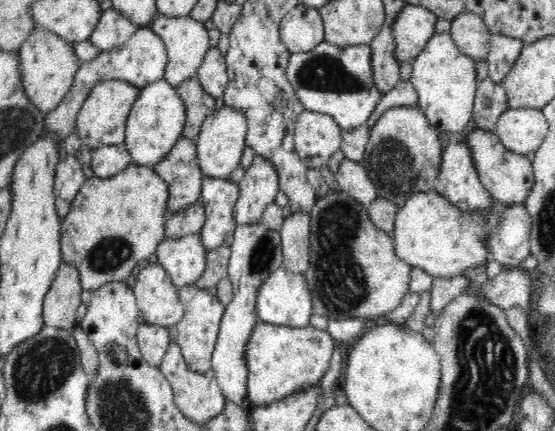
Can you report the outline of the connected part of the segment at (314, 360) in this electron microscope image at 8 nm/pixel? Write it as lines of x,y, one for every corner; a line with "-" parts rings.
259,321
249,337
245,351
249,401
257,406
278,402
289,395
309,389
315,383
320,383
329,369
335,347
338,347
338,344
329,332
313,328
311,325
295,328

